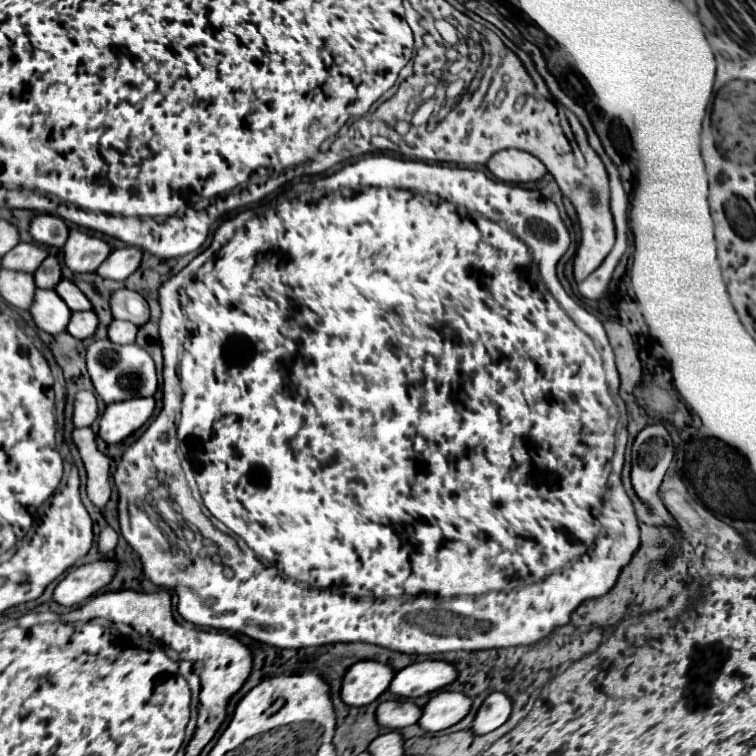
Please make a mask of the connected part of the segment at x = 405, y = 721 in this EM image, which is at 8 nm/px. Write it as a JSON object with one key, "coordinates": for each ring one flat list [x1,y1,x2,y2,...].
{"coordinates":[[394,699,394,701,384,701,378,705,376,719,382,727,388,729,404,729,408,725,418,723,418,717,422,715,422,707,408,699]]}

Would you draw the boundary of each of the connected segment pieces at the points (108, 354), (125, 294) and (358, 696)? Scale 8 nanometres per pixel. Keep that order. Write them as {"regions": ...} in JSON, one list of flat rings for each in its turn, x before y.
{"regions":[[[108,339,104,341,92,341,86,355,88,373,92,377,96,395,104,399,104,403,118,403,132,397,152,397,158,389,158,377,156,377,156,365,150,353,132,343,132,345,116,345]],[[132,289,114,291,110,305,112,305,114,319,124,319,124,321,132,321,136,325,144,325,150,317,150,307,148,307,146,299]],[[360,661,352,665,342,681,342,701,352,707,370,705,392,683,396,671,380,661]]]}

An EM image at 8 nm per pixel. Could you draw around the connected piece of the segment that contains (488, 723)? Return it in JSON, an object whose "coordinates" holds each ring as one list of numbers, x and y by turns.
{"coordinates":[[494,691,482,703,470,729,476,735,484,735,484,733,500,727,502,723,506,723,510,713,512,713,512,699,502,691]]}

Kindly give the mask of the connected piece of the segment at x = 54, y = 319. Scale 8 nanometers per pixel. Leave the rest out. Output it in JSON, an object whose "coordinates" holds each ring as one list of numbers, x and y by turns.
{"coordinates":[[36,289,36,297,34,303,30,307,30,313,38,325,38,329,50,333,50,335,58,335,62,331,66,331,66,325,72,317,72,311,68,309,68,305,64,305,62,297,54,293,54,289]]}

